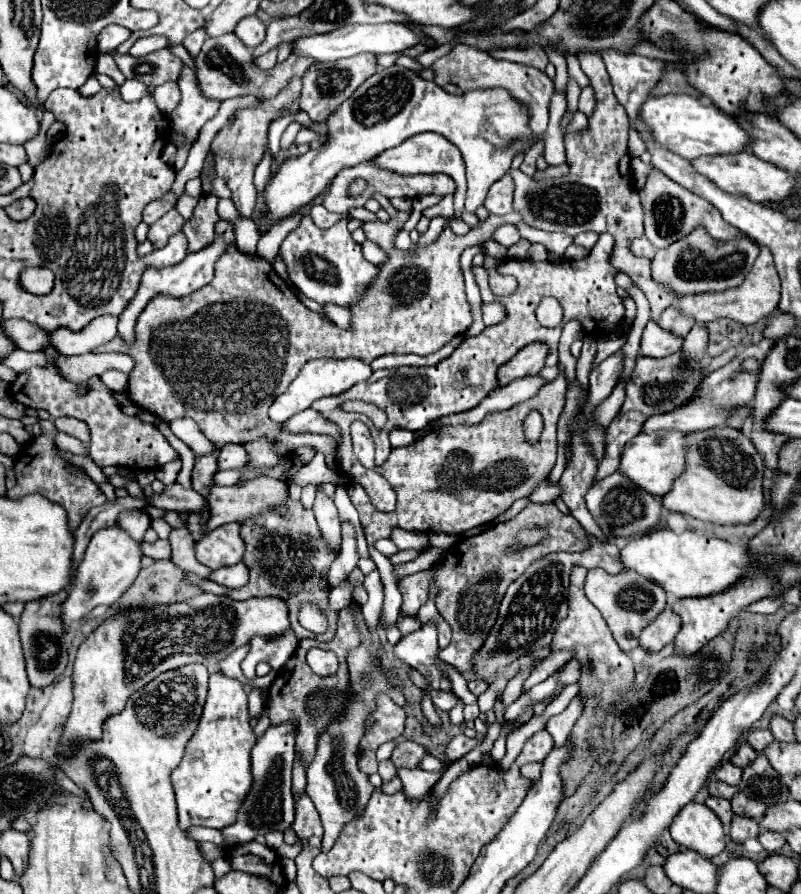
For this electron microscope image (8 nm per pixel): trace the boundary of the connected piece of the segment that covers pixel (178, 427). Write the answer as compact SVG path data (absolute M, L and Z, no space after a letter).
M176 418L170 422L170 428L182 442L186 442L194 450L196 456L214 452L215 446L202 436L202 432L196 428L196 424L190 418Z

